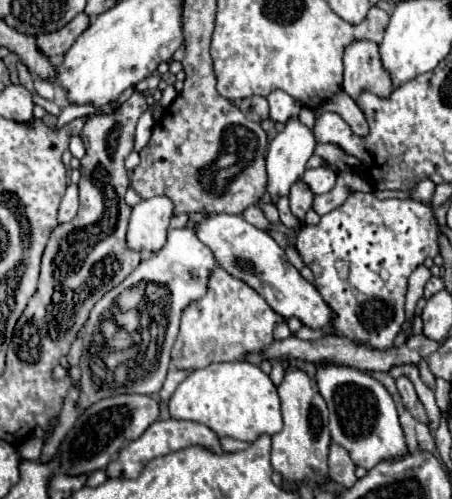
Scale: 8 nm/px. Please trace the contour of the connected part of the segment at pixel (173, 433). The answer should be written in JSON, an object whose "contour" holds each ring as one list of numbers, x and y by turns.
{"contour":[[175,418,157,420,157,422,153,422,137,440,133,440,129,446,125,446,125,448,119,452,119,458,107,466,107,476,109,476,109,478,137,478,139,472,143,472,143,466,147,466,153,458,165,456,165,454,169,454,169,452,175,452,175,450,193,446,193,444,207,446,207,448,211,448,213,452,219,452,219,454,225,452,225,450,219,446,219,442,217,442,217,434,215,434,213,430,209,430,207,426,199,424,199,422,175,420]]}

